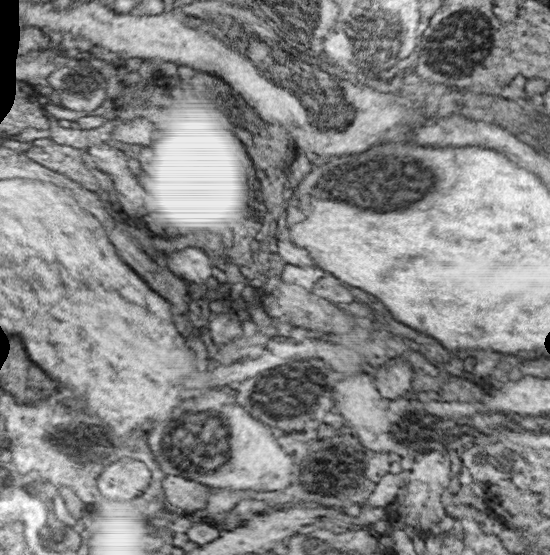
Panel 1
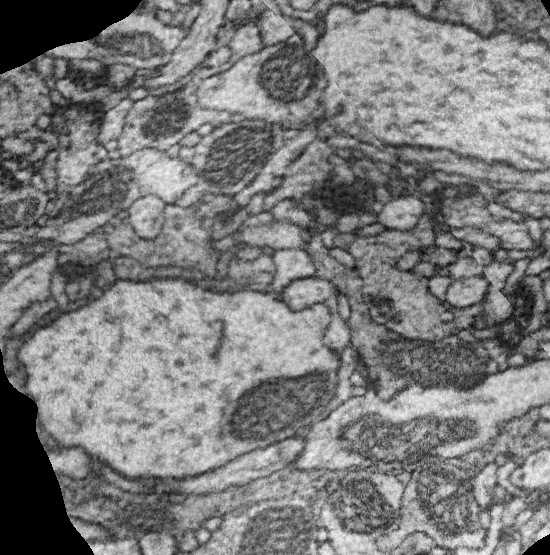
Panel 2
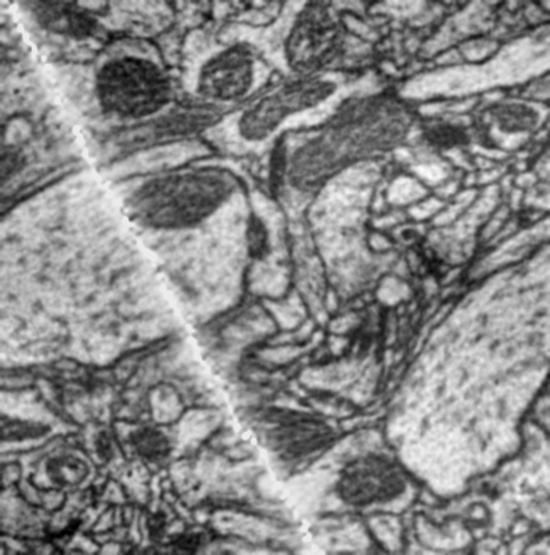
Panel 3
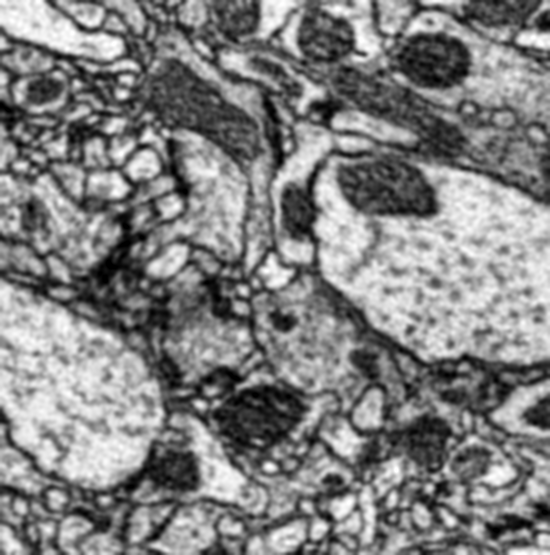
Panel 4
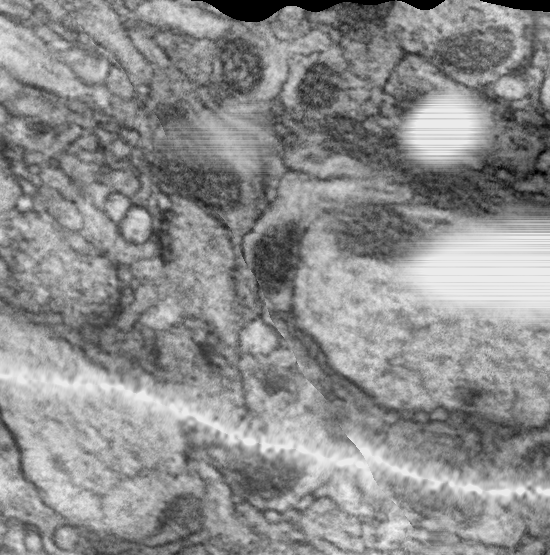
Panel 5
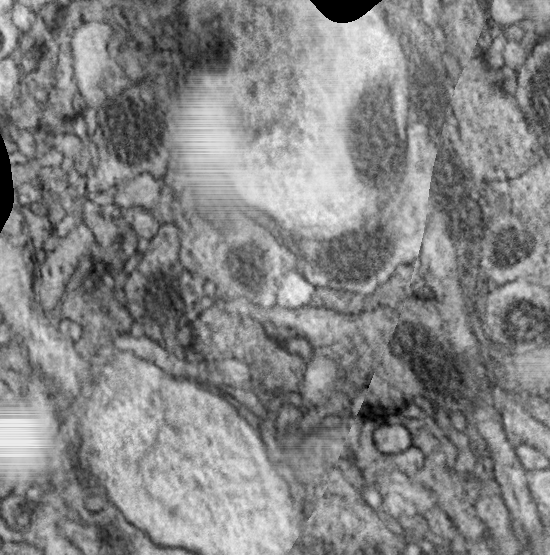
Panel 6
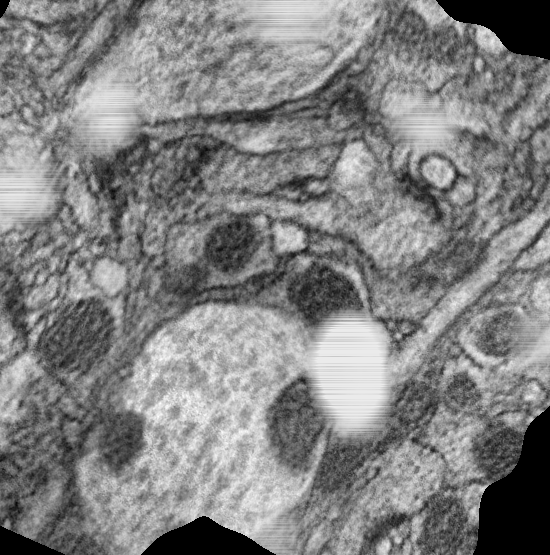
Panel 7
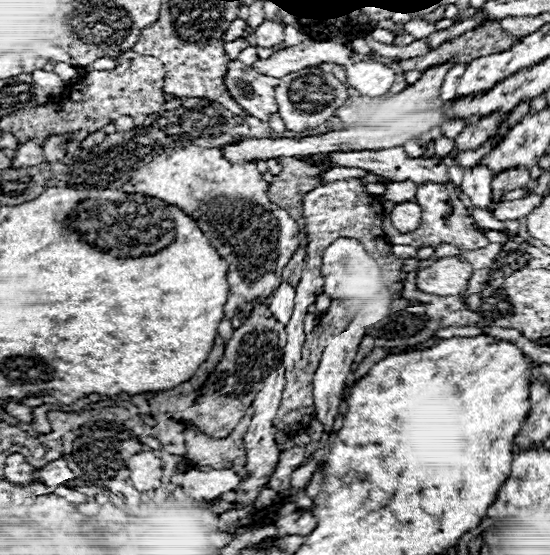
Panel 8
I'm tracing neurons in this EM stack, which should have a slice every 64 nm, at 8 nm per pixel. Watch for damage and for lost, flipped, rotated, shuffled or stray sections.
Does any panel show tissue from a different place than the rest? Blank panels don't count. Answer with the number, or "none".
none

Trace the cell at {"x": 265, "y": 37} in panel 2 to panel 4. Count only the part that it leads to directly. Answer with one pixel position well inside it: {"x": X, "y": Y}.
{"x": 143, "y": 522}

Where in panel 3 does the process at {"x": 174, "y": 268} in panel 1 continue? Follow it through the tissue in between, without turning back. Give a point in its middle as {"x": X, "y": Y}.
{"x": 391, "y": 291}

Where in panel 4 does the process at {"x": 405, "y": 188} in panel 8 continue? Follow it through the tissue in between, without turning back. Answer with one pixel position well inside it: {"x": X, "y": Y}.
{"x": 111, "y": 125}

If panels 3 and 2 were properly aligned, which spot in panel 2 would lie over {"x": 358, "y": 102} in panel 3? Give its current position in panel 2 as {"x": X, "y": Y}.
{"x": 456, "y": 401}

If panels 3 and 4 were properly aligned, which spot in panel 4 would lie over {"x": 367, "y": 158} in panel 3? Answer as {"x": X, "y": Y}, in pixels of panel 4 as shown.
{"x": 180, "y": 127}

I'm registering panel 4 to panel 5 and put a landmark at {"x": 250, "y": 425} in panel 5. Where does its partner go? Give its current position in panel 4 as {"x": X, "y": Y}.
{"x": 259, "y": 362}

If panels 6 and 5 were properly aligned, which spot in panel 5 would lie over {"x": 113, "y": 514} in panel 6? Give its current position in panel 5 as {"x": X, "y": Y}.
{"x": 51, "y": 518}

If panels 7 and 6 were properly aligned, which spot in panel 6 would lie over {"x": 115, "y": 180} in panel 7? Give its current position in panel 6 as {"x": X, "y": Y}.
{"x": 106, "y": 281}

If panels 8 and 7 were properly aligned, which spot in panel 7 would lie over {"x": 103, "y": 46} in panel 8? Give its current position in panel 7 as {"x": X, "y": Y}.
{"x": 431, "y": 513}

